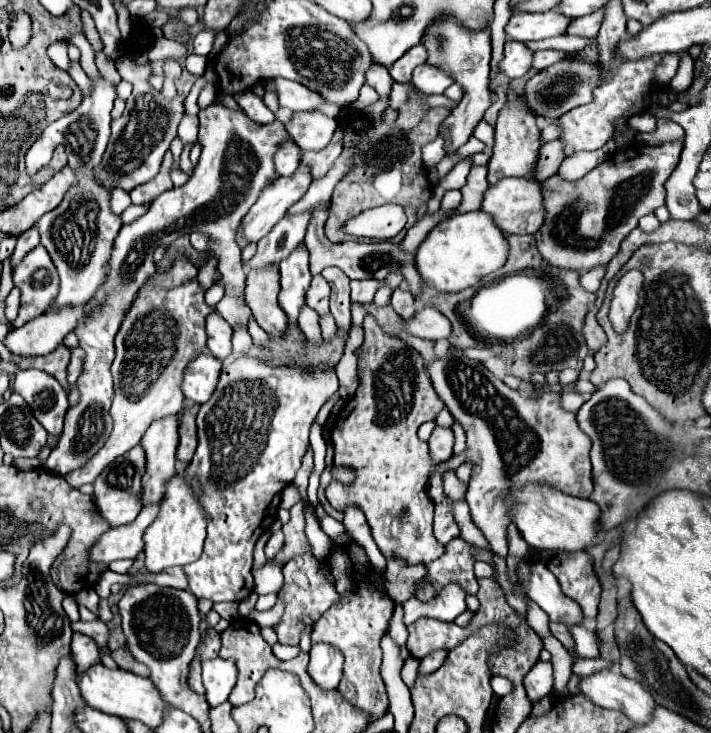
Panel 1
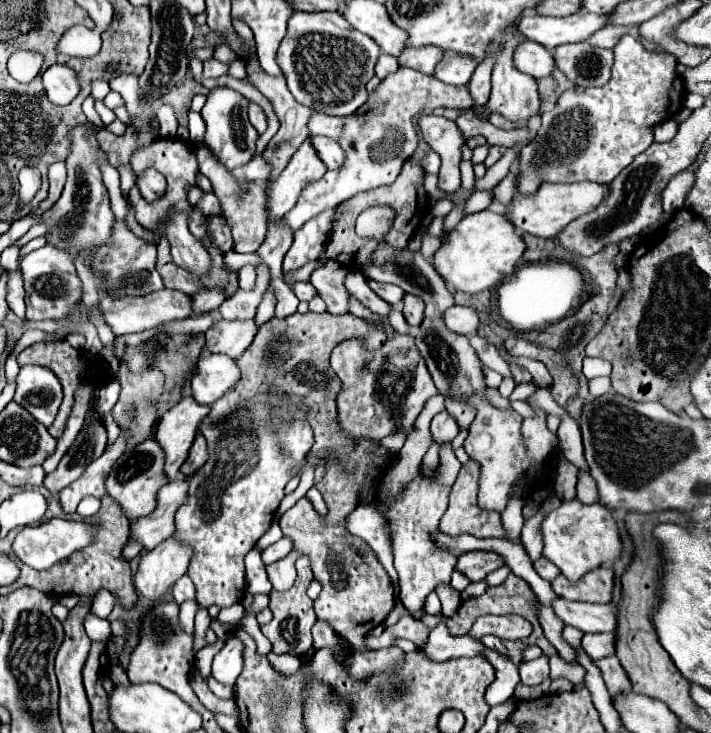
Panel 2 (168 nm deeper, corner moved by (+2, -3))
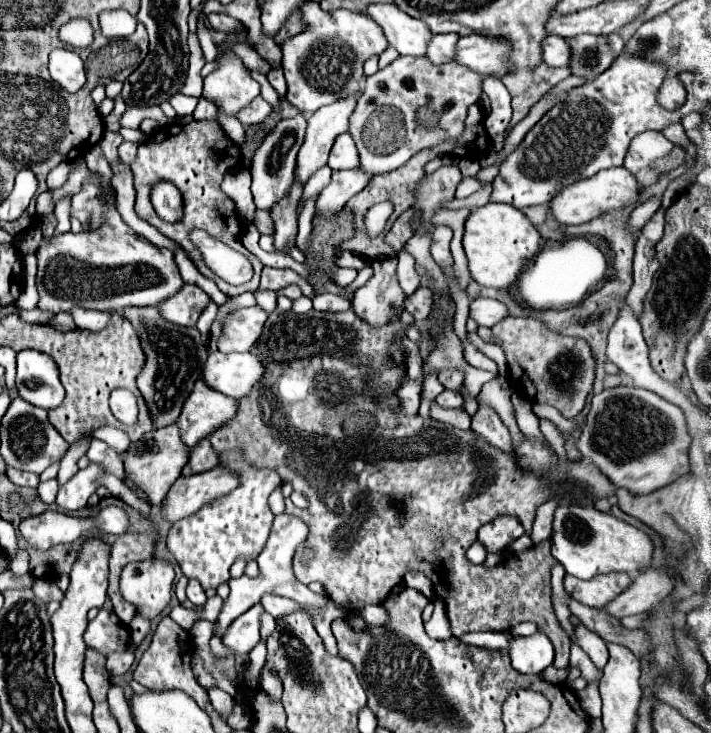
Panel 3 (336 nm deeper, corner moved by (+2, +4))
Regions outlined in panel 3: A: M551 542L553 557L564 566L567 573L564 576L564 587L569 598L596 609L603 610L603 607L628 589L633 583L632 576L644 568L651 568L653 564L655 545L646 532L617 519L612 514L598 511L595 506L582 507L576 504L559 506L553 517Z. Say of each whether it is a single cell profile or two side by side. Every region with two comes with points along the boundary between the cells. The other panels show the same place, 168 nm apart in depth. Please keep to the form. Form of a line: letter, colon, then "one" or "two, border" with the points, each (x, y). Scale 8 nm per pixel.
A: two, border (567, 575), (572, 574), (582, 579), (617, 571), (632, 575)

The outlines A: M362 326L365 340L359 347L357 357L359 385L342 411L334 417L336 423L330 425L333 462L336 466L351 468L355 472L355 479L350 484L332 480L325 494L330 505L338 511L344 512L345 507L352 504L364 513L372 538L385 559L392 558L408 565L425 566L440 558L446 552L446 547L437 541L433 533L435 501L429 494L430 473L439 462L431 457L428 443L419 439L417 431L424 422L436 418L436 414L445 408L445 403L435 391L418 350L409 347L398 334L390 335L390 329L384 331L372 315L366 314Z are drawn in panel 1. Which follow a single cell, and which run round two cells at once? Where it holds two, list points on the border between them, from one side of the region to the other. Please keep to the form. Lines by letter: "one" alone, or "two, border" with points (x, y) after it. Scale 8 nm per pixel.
A: one

